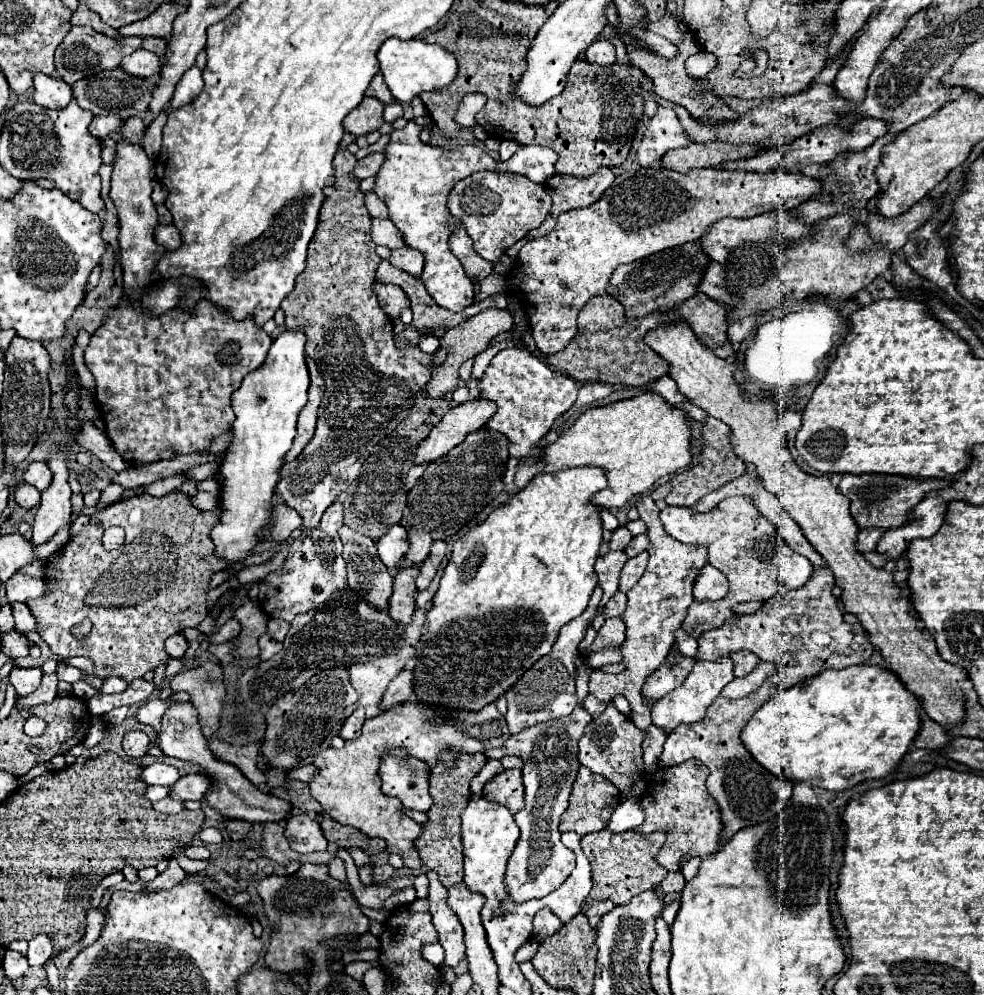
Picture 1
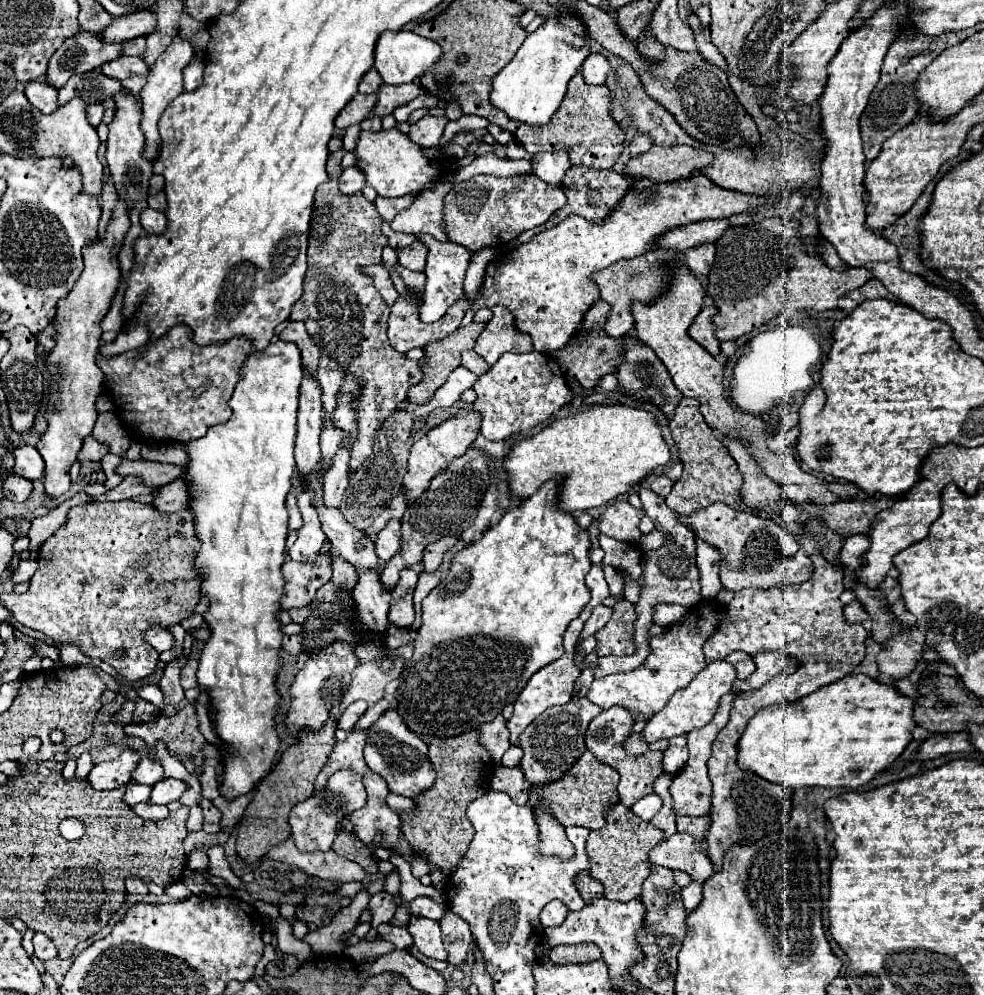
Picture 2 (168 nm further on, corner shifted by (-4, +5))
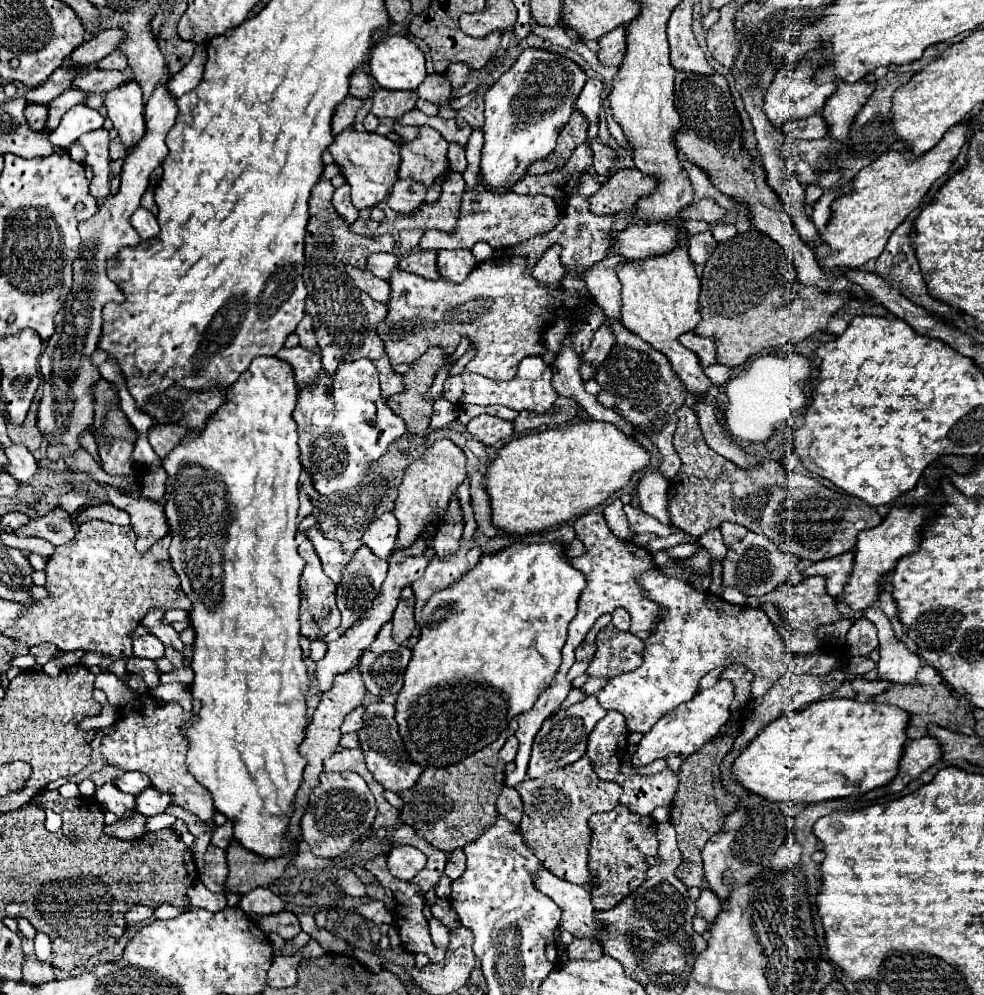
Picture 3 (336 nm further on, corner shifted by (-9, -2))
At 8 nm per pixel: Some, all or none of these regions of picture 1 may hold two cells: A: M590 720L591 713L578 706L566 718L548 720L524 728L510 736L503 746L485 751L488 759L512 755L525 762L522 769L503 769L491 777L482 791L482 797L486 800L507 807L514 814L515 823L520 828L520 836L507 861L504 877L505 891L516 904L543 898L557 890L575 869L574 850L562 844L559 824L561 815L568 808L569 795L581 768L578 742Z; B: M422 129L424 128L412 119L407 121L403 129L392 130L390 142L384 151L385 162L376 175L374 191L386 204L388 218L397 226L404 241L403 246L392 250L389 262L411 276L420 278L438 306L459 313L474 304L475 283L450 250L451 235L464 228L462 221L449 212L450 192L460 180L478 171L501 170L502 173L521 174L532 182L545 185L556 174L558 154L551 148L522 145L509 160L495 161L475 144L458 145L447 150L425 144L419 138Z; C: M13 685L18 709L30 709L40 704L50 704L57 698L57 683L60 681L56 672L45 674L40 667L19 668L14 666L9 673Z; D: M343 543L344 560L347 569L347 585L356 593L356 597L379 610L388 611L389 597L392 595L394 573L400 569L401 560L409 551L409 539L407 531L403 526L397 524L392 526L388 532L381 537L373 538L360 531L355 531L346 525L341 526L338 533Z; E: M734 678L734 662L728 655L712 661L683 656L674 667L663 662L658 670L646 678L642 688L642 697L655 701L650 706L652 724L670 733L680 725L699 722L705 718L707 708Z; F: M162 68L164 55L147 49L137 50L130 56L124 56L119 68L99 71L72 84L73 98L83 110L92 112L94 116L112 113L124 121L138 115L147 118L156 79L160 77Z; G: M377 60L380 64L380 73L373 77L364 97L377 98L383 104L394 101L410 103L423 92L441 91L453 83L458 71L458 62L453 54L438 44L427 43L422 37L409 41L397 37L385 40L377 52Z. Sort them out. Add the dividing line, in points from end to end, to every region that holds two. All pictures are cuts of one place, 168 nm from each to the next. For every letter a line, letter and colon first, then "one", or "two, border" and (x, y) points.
A: two, border (522, 769), (523, 807), (514, 815)
B: two, border (404, 245), (414, 247), (422, 254), (424, 265), (420, 277)
C: two, border (43, 674), (39, 684), (33, 691), (17, 697)
D: two, border (376, 540), (377, 555), (392, 574)
E: two, border (696, 659), (683, 681), (655, 701)
F: two, border (120, 68), (130, 74), (141, 75), (155, 80)
G: two, border (380, 73), (388, 87), (395, 100)

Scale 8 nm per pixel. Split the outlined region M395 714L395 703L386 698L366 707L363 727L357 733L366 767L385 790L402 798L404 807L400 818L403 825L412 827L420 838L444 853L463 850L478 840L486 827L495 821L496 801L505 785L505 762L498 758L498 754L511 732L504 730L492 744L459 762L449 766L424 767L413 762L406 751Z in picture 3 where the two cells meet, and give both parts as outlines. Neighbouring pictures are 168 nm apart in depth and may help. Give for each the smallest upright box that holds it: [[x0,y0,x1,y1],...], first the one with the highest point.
[[357,698,425,794],[399,730,511,854]]

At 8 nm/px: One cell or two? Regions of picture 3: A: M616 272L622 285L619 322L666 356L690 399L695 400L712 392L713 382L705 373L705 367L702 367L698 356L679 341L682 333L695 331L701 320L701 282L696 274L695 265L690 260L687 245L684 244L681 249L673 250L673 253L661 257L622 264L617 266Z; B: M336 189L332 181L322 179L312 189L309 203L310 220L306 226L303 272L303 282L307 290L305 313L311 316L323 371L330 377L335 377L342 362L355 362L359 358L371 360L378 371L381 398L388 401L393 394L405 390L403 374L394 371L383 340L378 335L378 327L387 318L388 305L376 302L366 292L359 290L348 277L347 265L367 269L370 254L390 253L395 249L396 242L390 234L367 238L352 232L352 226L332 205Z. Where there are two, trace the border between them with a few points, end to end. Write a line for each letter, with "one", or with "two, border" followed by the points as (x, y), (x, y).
A: one
B: one

